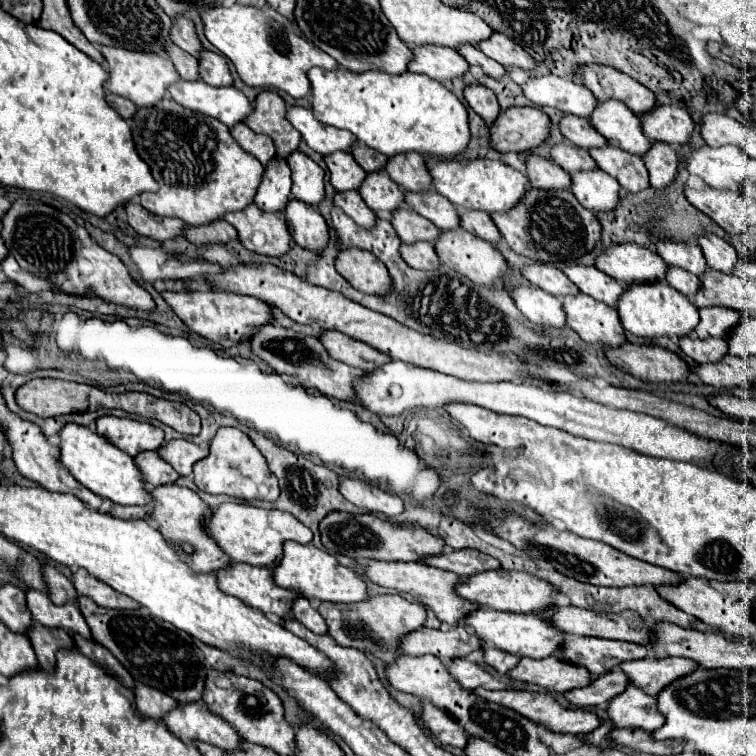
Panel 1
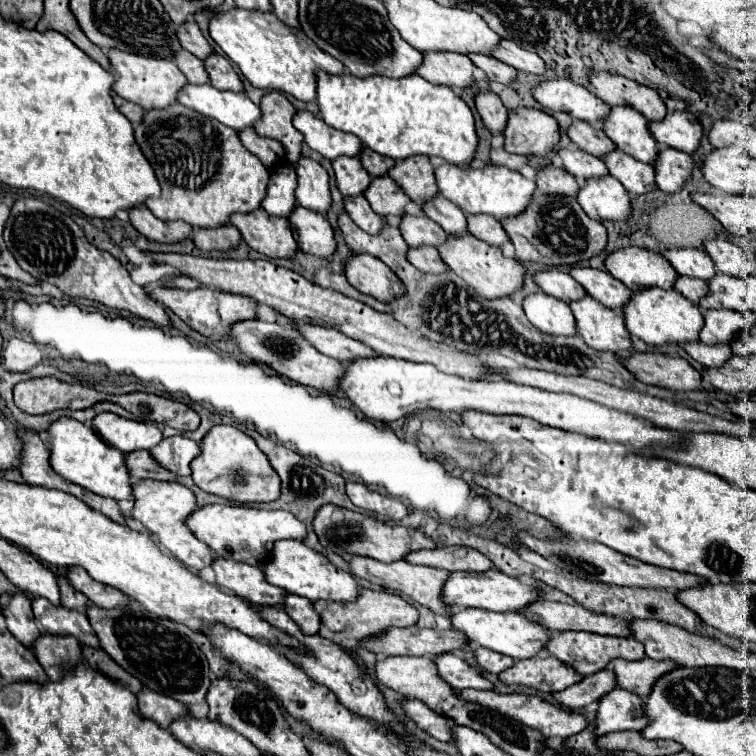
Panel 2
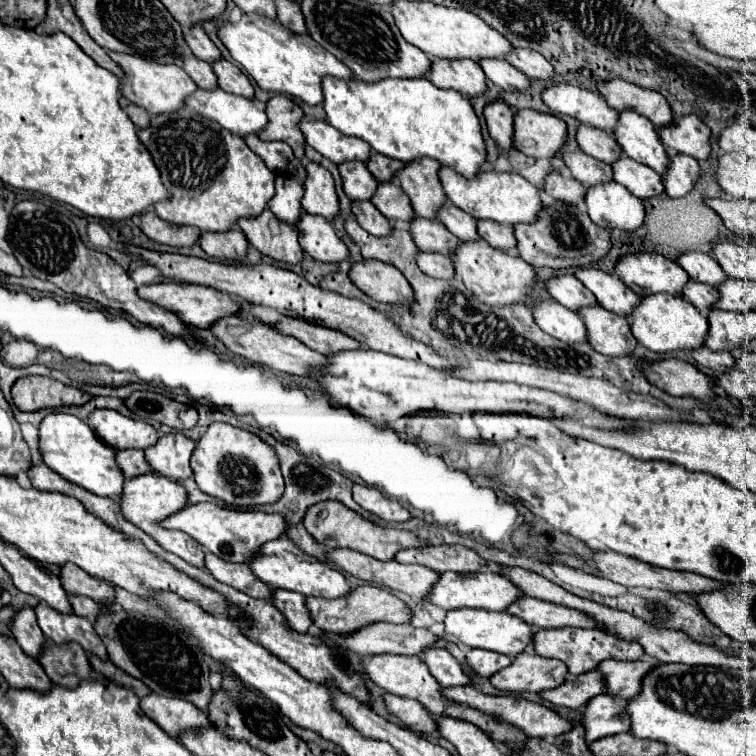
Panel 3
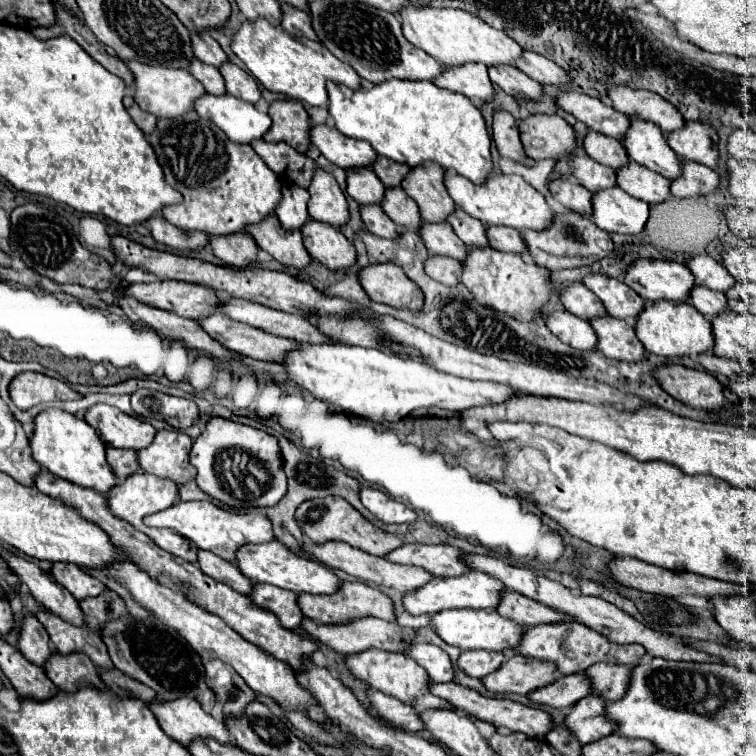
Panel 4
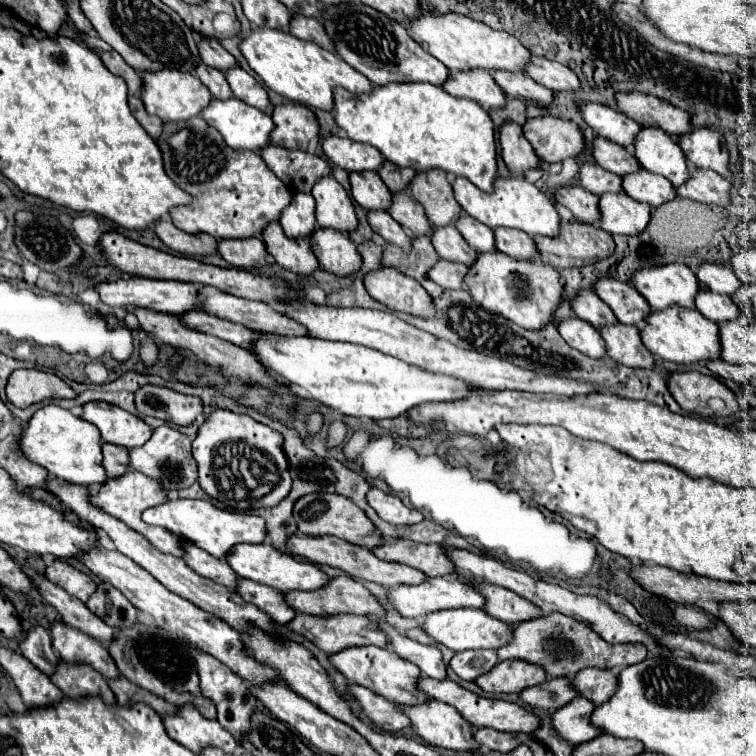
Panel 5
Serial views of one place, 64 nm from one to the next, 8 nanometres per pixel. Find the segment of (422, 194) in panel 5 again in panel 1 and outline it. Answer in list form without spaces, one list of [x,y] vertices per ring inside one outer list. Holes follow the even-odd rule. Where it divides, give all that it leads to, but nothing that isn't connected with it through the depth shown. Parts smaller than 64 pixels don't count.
[[[406,152],[404,156],[390,156],[384,170],[402,190],[426,192],[432,188],[432,176],[428,174],[426,160],[418,152]]]

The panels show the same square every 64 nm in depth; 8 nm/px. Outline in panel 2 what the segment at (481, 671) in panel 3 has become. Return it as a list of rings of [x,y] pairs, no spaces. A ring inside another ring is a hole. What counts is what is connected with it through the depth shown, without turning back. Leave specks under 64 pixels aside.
[[[478,648],[476,660],[490,674],[500,674],[500,672],[504,672],[506,668],[510,668],[514,664],[514,658],[508,658],[500,652],[492,652],[488,648]]]

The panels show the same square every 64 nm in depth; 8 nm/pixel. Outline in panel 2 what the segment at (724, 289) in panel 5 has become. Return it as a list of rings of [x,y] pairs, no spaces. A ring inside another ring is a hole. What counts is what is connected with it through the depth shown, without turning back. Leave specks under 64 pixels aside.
[[[670,248],[664,258],[676,268],[678,274],[694,276],[708,282],[714,276],[714,262],[702,248]]]

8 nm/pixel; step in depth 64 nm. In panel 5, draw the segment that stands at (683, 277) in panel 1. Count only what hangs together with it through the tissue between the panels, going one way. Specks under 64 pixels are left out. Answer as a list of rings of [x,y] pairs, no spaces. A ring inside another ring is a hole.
[[[698,290],[696,310],[712,322],[734,320],[734,318],[740,316],[740,308],[732,302],[730,296],[714,294],[714,292],[708,292],[708,290]]]

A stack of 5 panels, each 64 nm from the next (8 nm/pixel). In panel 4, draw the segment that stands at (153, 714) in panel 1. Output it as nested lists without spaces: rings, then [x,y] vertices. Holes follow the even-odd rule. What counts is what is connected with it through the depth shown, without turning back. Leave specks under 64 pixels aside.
[[[194,698],[152,702],[148,708],[156,716],[160,728],[182,746],[188,746],[198,736],[214,736],[222,744],[230,742],[230,734],[224,722],[206,714]]]

